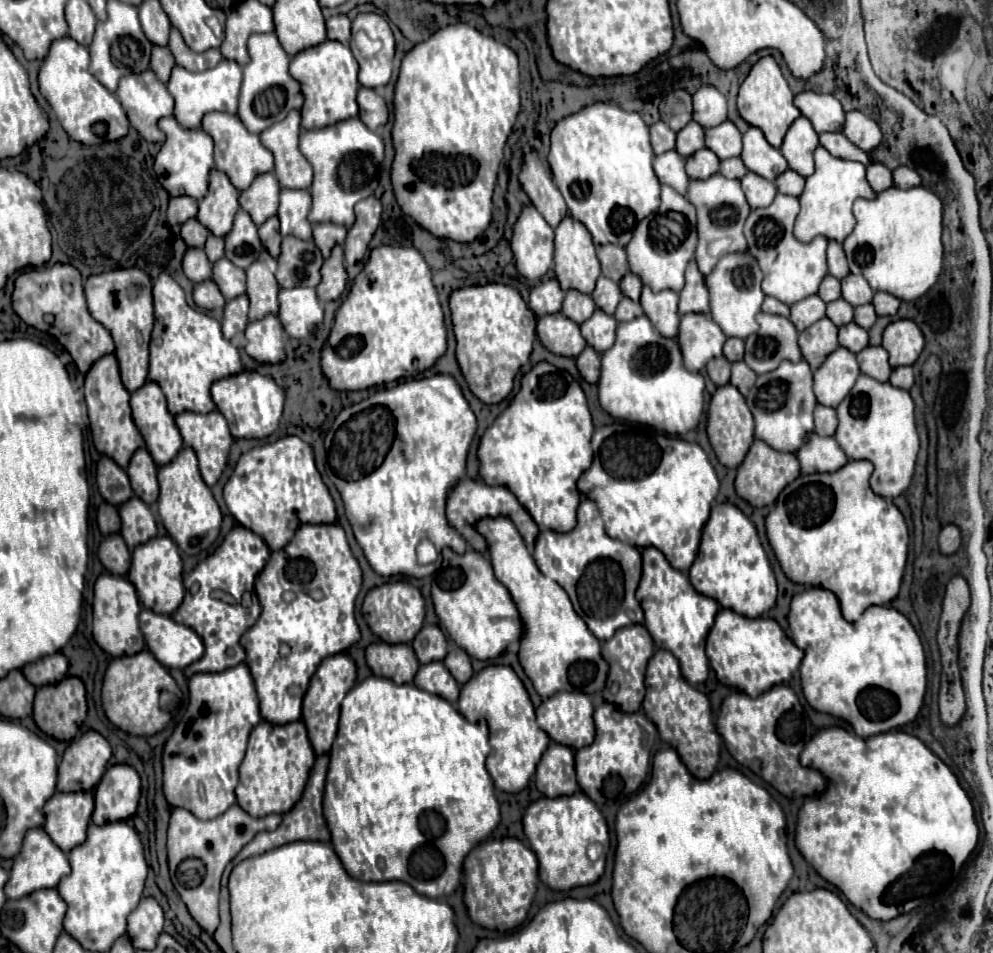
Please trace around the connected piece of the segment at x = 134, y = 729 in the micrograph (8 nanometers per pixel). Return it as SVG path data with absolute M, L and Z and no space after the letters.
M143 650L135 656L113 658L103 676L103 710L105 716L121 730L133 736L153 736L167 726L171 712L161 706L161 694L173 692L181 694L171 674L151 656L149 650Z

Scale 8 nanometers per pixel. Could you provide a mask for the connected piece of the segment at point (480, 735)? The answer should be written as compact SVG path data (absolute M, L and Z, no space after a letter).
M369 676L363 682L355 684L347 696L341 702L341 720L339 720L339 732L333 742L331 754L329 754L329 770L327 770L327 784L323 794L323 816L327 822L327 828L331 832L331 844L347 870L351 878L363 880L363 882L405 882L409 884L417 894L439 898L449 896L459 886L461 880L461 868L467 852L475 848L481 840L485 840L499 824L499 804L495 800L493 782L485 770L485 758L489 754L489 742L487 742L487 726L471 724L467 722L457 708L453 708L447 700L441 696L423 692L421 688L415 688L415 684L395 684L393 680Z

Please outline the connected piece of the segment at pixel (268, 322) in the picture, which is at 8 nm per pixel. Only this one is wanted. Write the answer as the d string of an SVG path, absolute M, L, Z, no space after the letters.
M267 314L261 320L249 322L245 328L245 352L257 362L277 364L285 360L283 340L281 340L281 324L275 314Z

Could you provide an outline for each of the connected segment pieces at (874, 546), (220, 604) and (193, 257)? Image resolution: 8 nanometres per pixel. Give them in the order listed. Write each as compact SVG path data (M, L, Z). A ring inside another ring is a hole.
M849 460L843 468L829 474L801 474L787 484L771 512L765 518L769 544L791 582L821 586L831 590L841 604L843 618L847 622L859 620L859 616L875 604L889 604L897 594L907 562L909 530L899 508L869 488L869 476L873 464L869 460Z
M235 526L221 542L221 546L201 560L195 570L183 580L185 598L183 604L173 614L175 622L187 624L193 628L205 644L205 654L195 664L189 664L183 672L185 676L193 676L197 672L223 672L235 664L245 662L245 650L239 640L243 632L247 632L259 618L261 606L253 592L253 584L257 574L269 560L269 548L261 536L255 532ZM251 592L251 606L243 606L243 594Z
M187 248L183 256L183 272L195 284L211 278L211 262L207 260L203 248Z

